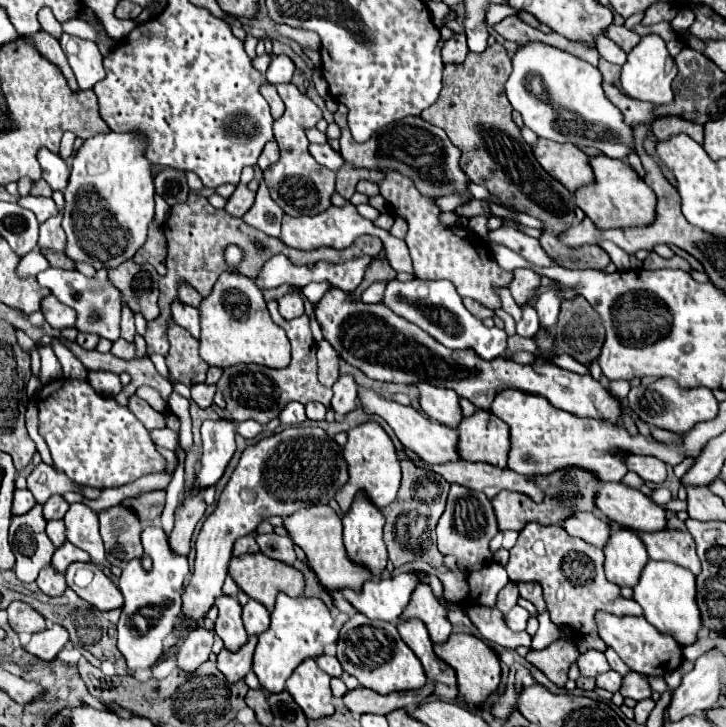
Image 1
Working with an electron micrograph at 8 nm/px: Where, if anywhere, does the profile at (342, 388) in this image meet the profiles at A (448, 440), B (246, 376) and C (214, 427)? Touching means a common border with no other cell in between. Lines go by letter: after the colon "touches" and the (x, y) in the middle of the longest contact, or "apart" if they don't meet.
A: touches (357, 394)
B: touches (331, 397)
C: apart

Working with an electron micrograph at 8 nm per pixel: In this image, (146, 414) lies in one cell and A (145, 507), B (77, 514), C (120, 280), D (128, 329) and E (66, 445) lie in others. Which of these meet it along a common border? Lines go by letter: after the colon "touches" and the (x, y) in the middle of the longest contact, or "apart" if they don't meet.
A: apart
B: apart
C: apart
D: apart
E: touches (137, 418)

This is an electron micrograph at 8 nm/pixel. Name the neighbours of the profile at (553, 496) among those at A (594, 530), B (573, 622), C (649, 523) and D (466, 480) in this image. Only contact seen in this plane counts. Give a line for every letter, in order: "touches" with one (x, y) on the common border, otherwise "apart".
A: touches (575, 513)
B: touches (541, 524)
C: touches (595, 496)
D: touches (525, 493)

